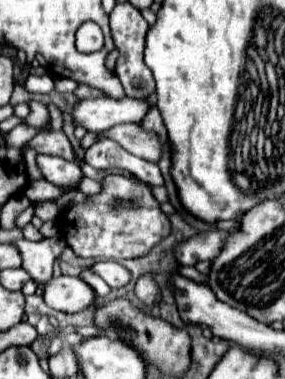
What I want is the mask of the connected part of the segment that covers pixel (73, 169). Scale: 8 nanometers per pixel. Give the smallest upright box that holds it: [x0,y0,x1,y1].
[36,155,84,189]

